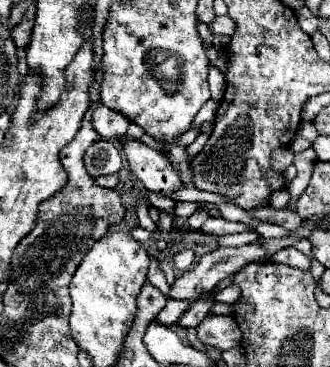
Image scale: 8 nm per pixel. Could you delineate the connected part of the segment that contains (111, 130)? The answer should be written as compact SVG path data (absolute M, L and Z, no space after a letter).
M101 105L99 109L95 109L95 117L93 117L93 125L97 129L97 133L105 139L111 137L119 137L127 131L129 127L129 119L105 105Z

